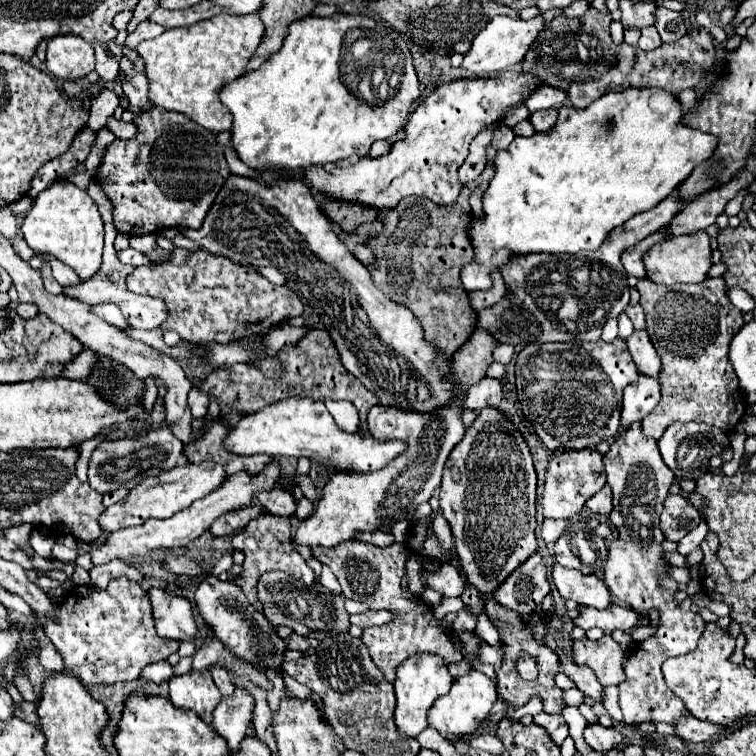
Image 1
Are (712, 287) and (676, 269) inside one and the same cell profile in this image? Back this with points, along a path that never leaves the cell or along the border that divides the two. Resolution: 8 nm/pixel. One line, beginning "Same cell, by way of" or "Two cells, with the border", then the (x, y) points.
Two cells, with the border (646, 277), (657, 284), (665, 286), (701, 284), (708, 277)

